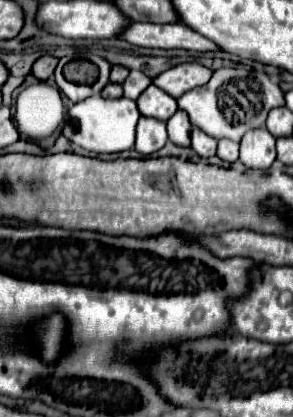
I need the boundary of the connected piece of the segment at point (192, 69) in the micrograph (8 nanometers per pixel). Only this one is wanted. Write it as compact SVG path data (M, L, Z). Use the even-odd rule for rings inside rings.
M183 63L177 67L171 67L169 71L161 73L153 79L153 85L169 93L173 99L179 99L183 93L205 85L211 79L213 71L199 65L199 63Z

